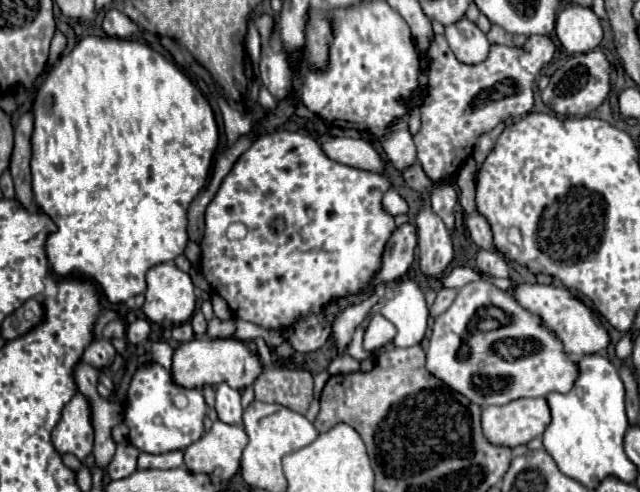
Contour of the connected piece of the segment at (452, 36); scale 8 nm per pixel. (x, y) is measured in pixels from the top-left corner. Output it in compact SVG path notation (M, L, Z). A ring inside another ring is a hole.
M461 18L459 22L445 28L447 42L463 64L479 64L489 54L489 42L487 36L477 28L477 24L469 22L467 18Z

